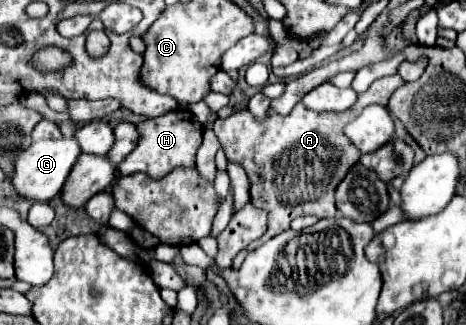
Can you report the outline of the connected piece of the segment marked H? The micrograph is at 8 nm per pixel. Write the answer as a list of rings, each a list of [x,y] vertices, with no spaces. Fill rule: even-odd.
[[[186,109],[144,119],[138,123],[138,133],[140,133],[140,141],[136,149],[120,163],[120,175],[132,175],[136,171],[144,171],[152,179],[160,179],[166,173],[170,173],[172,167],[194,165],[196,151],[202,143],[202,129],[198,129],[198,121]]]

